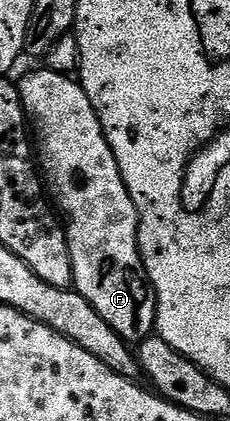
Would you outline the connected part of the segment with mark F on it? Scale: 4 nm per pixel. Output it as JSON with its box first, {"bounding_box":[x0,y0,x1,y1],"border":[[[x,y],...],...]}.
{"bounding_box":[17,67,157,342],"border":[[[46,67],[40,71],[29,72],[19,80],[17,92],[21,96],[25,119],[35,141],[35,160],[40,175],[52,203],[63,217],[73,267],[73,288],[83,298],[87,298],[91,306],[95,306],[95,314],[99,314],[99,318],[103,318],[103,322],[107,322],[115,334],[130,342],[140,342],[154,335],[157,326],[157,295],[141,261],[141,251],[137,249],[139,214],[135,210],[135,202],[131,202],[131,194],[123,182],[119,162],[115,162],[115,154],[103,134],[103,126],[95,114],[95,106],[91,106],[91,98],[87,98],[80,83],[72,75],[53,72]]]}

